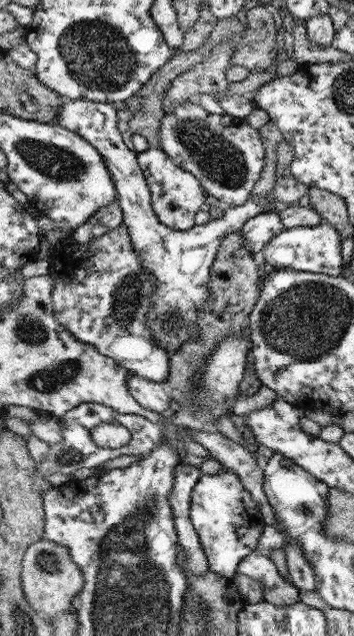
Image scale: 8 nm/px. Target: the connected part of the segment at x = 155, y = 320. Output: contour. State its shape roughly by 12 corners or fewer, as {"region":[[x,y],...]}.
{"region":[[71,99],[59,124],[104,156],[143,268],[146,327],[172,356],[199,340],[217,248],[268,196],[177,231],[117,127],[117,104]]}

